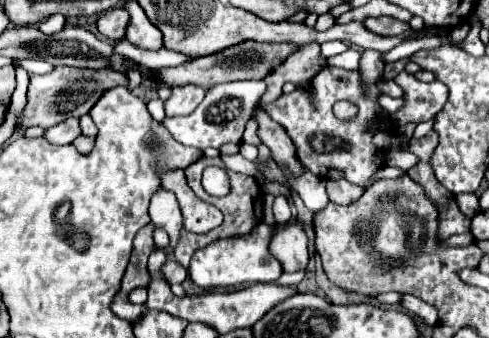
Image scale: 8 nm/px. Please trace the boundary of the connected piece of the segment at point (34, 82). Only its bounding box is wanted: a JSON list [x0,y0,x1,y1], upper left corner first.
[19,66,129,128]

